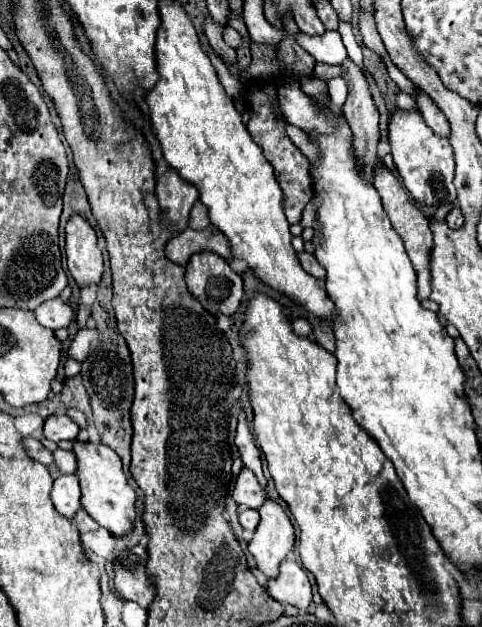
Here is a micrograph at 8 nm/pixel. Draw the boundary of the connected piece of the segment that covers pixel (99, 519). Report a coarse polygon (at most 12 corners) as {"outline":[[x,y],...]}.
{"outline":[[78,443],[82,507],[130,535],[136,491],[106,445]]}

